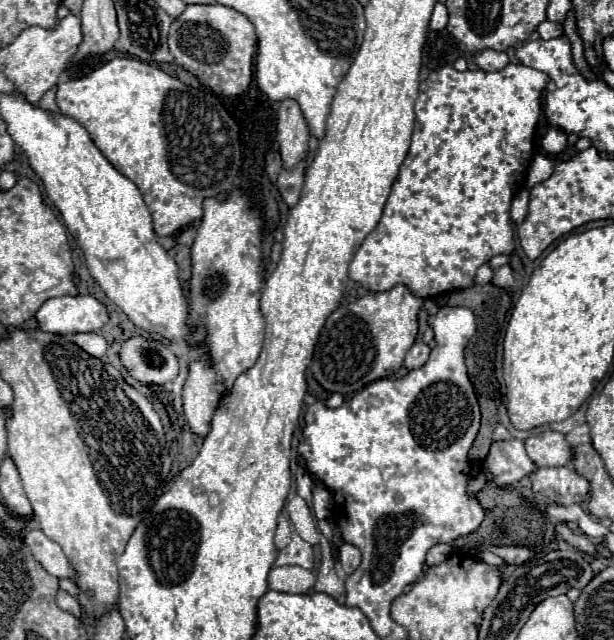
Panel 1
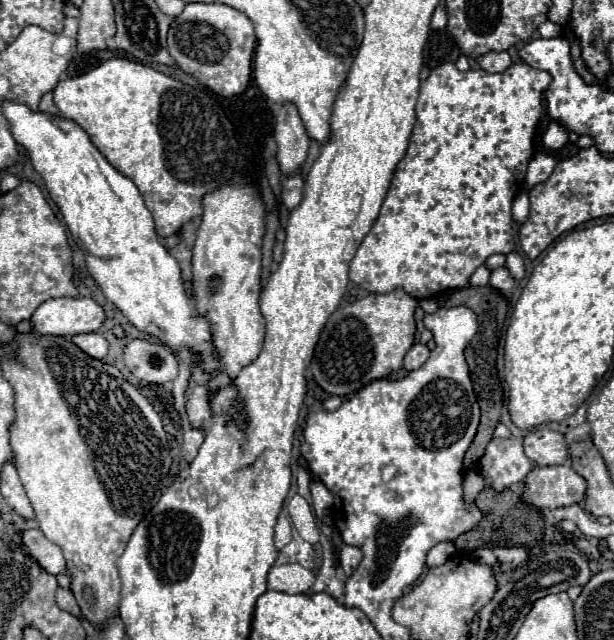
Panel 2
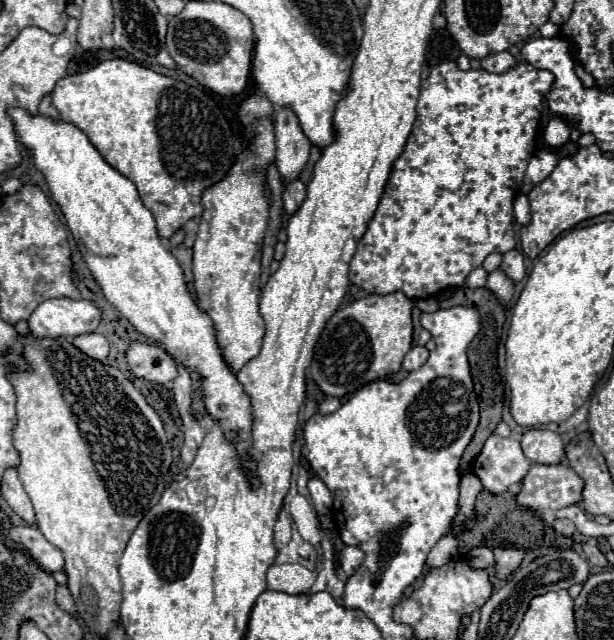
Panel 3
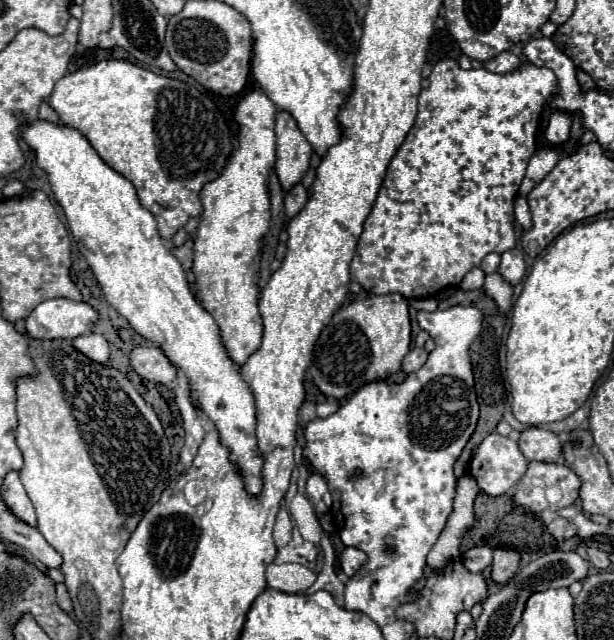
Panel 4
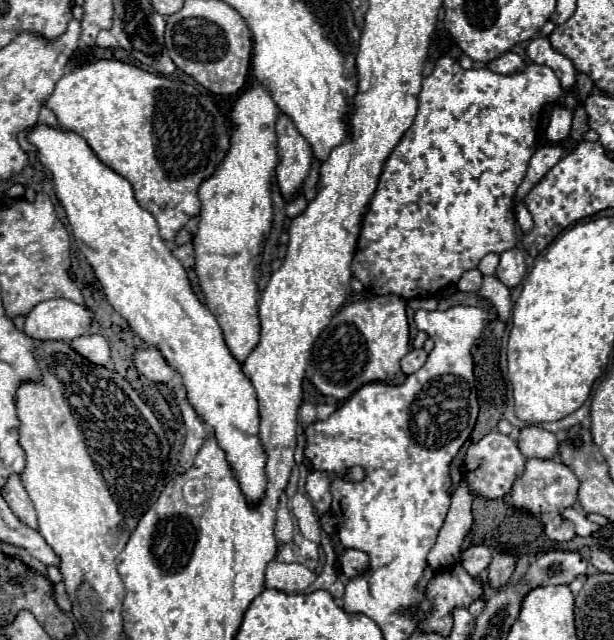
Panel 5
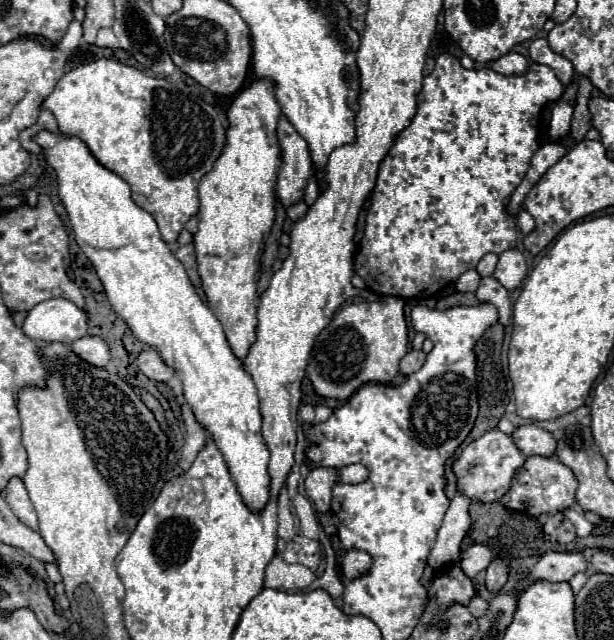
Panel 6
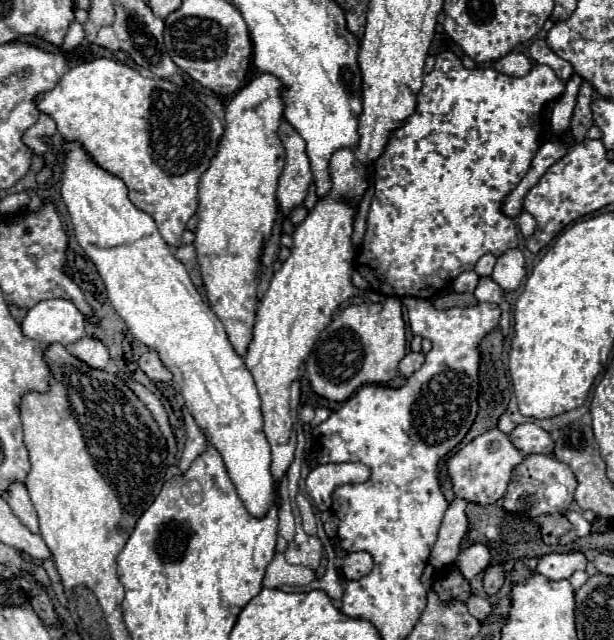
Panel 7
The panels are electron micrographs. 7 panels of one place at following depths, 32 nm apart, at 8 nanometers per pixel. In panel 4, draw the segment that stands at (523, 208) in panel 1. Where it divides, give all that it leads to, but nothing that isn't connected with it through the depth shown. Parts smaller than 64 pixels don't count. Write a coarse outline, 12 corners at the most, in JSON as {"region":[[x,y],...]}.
{"region":[[526,198],[514,204],[516,222],[524,230],[532,226]]}

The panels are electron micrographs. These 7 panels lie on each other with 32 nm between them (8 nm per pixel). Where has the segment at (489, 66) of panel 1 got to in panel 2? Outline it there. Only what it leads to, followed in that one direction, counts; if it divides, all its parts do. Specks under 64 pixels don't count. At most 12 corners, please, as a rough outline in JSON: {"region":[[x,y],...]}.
{"region":[[488,52],[478,58],[486,72],[504,72],[512,64],[508,52]]}

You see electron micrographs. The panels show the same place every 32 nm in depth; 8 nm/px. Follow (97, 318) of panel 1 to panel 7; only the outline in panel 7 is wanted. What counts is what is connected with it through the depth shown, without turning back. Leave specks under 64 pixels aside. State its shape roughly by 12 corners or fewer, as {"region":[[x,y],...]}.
{"region":[[70,300],[32,306],[20,326],[30,340],[70,346],[84,338]]}

